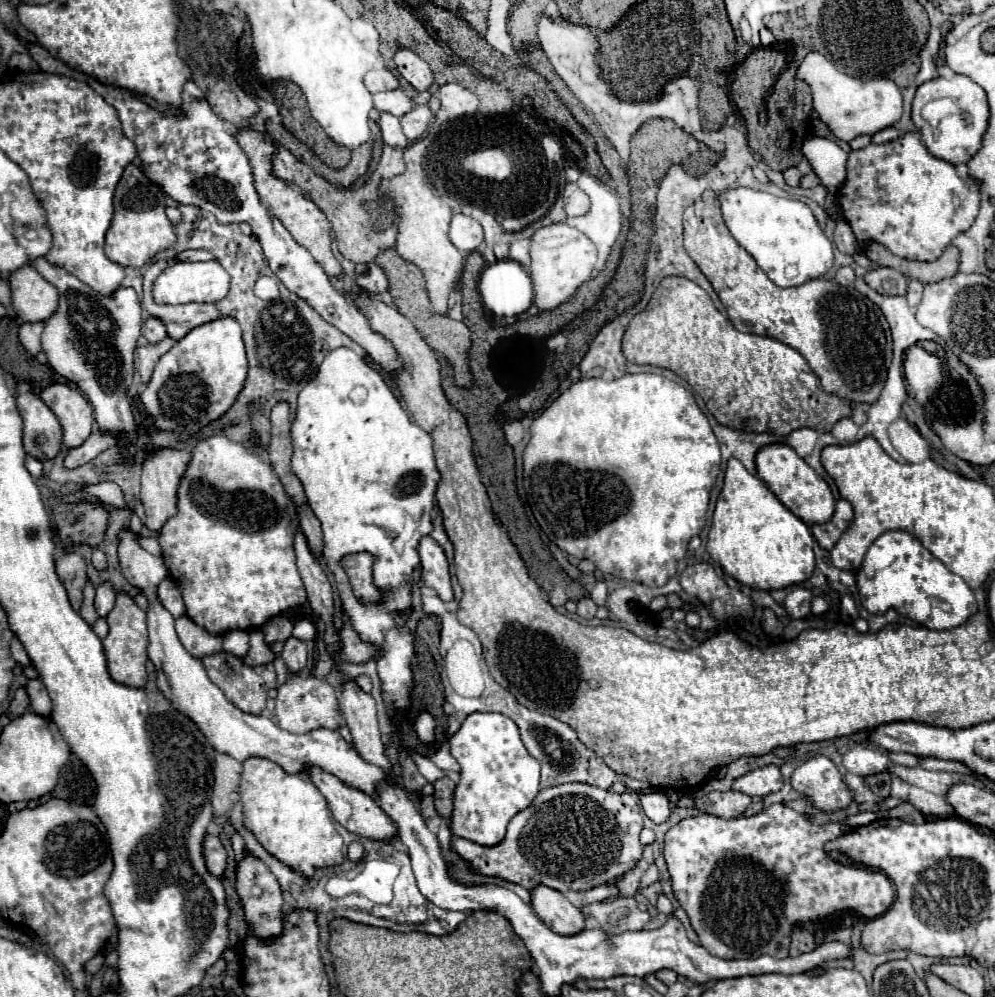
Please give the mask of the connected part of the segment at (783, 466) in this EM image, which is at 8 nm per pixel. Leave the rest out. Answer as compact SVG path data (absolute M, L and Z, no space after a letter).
M784 443L764 445L756 453L756 471L758 477L770 487L770 491L802 521L808 525L826 523L834 513L834 495L828 483L802 459L796 451Z

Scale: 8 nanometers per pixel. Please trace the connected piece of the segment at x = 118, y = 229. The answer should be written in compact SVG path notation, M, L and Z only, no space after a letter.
M128 165L114 191L114 217L106 233L106 257L122 267L142 267L156 253L170 249L176 243L174 227L166 213L166 193L150 181L136 165Z

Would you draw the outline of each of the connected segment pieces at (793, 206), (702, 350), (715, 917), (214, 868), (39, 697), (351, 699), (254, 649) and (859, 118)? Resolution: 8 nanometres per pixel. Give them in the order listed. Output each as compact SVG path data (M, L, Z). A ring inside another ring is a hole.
M734 187L718 195L720 199L720 209L724 223L730 231L730 235L754 257L758 267L778 285L778 287L796 287L802 285L808 279L822 277L832 265L834 265L834 255L832 255L832 243L820 229L814 213L810 207L802 201L796 199L782 199L766 191L750 189L750 187Z
M670 275L662 279L660 287L652 295L646 309L642 309L630 321L622 339L622 353L632 363L664 367L686 379L694 389L694 393L698 393L704 399L708 411L716 417L716 421L732 429L744 429L756 433L768 431L778 437L786 437L800 427L810 427L820 433L826 433L832 429L836 421L850 417L850 401L826 393L824 389L810 391L798 379L800 373L810 373L810 367L796 349L770 337L760 337L734 329L730 319L726 319L712 305L710 295L694 281L684 277Z
M770 805L752 817L722 819L708 813L684 819L666 833L664 857L672 877L674 897L688 913L688 919L700 939L700 945L720 959L756 959L770 955L788 957L790 931L798 921L816 921L834 911L856 911L866 919L882 915L894 901L894 889L882 871L860 865L842 865L824 853L824 843L836 839L844 827L868 825L876 813L864 811L846 819L846 823L814 825L788 805Z
M208 835L204 841L204 857L206 857L206 867L214 877L222 877L226 871L226 861L228 853L222 845L222 841L216 835Z
M30 679L26 685L26 691L30 695L30 705L34 713L44 713L50 715L52 711L52 701L48 697L48 691L40 679Z
M346 679L342 681L338 703L344 723L352 733L354 749L358 751L358 755L368 763L390 771L390 761L384 755L384 743L380 739L376 701L372 699L372 695L362 691L354 679Z
M252 631L250 633L250 651L244 659L246 665L256 667L256 665L268 665L270 661L274 661L276 655L274 651L262 641L262 633L260 631Z
M820 53L806 55L806 59L796 71L796 79L810 85L818 117L842 141L852 141L858 135L874 135L876 131L894 125L902 115L902 95L894 81L886 77L876 77L870 81L850 77L838 71L836 65Z

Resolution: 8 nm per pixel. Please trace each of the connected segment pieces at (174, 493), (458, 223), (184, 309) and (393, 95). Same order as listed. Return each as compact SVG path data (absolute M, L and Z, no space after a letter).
M160 449L158 453L150 455L150 459L144 461L142 469L142 491L140 499L146 509L146 527L154 533L158 533L164 523L178 513L178 487L186 473L186 467L190 463L192 455L190 451L174 451L174 449Z
M462 213L454 215L452 223L450 223L450 241L462 253L476 251L478 245L484 241L480 223L468 215L462 215Z
M176 257L166 259L166 261L156 261L148 267L144 273L144 297L142 297L142 307L148 311L150 317L160 317L160 321L166 325L168 337L174 341L180 341L186 337L192 329L210 323L214 319L220 319L220 311L216 305L210 303L186 303L186 305L158 305L152 299L152 283L154 279L172 263L178 263Z
M396 89L396 91L386 91L386 93L376 93L372 97L374 101L374 107L378 111L386 111L386 113L392 113L396 117L402 117L406 115L408 111L414 109L414 103L404 95L402 89Z

